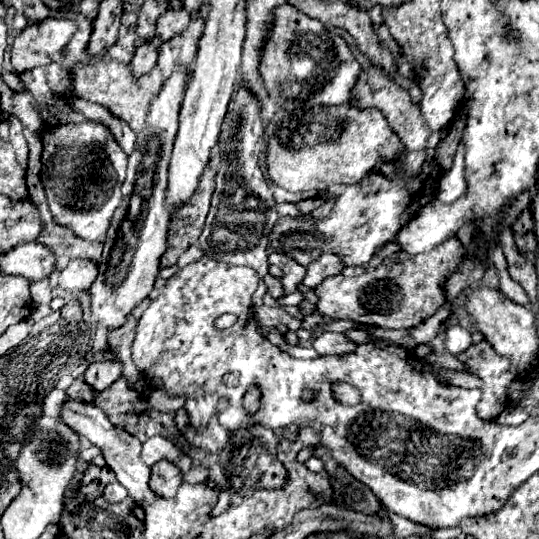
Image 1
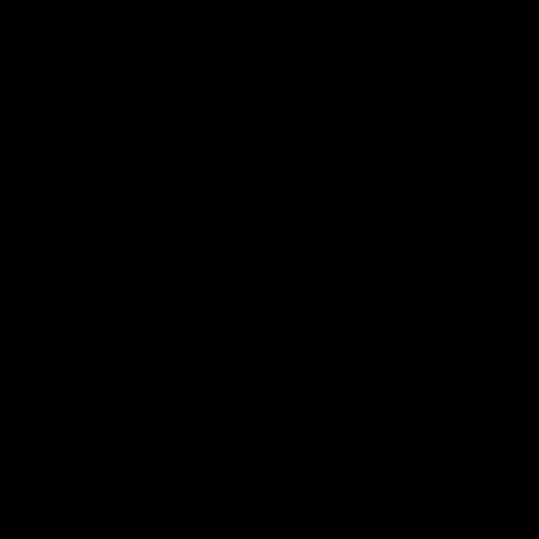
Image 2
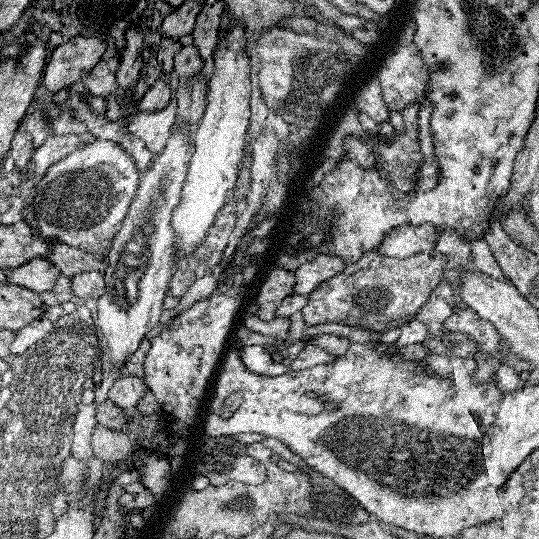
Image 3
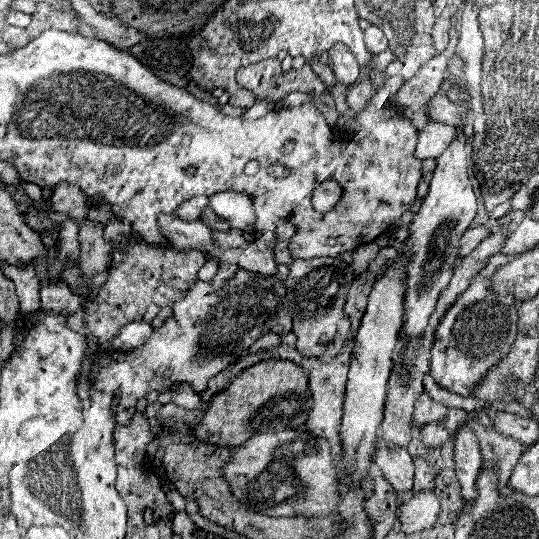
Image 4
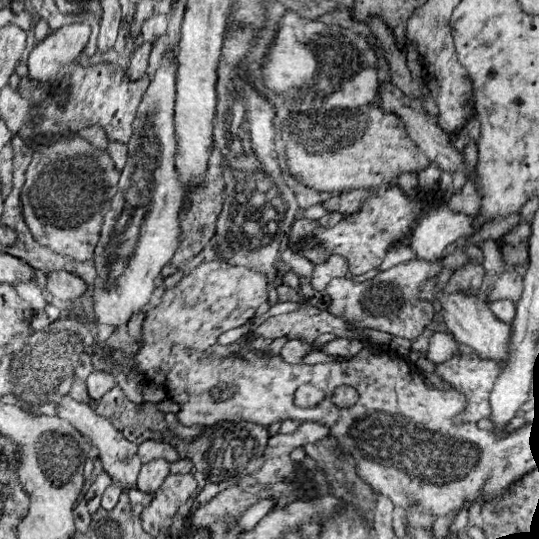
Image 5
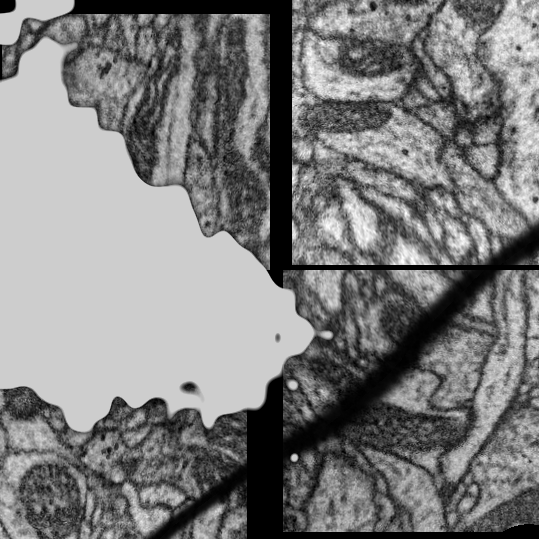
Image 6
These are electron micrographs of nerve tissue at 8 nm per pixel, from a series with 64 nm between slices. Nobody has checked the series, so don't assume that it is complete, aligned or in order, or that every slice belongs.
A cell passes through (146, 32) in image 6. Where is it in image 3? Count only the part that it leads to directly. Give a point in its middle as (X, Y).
(157, 97)

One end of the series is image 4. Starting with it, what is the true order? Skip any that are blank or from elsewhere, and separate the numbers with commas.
4, 3, 1, 5, 6

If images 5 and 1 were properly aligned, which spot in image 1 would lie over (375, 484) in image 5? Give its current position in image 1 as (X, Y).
(372, 487)

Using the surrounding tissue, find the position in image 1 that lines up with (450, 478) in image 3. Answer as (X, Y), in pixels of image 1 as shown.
(455, 474)

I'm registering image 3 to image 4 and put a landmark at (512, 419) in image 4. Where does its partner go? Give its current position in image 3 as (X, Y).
(75, 112)

